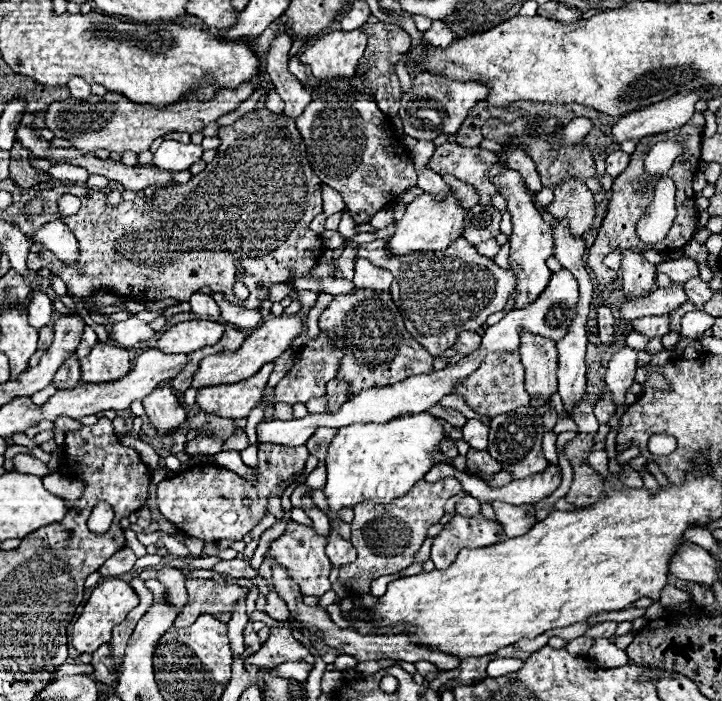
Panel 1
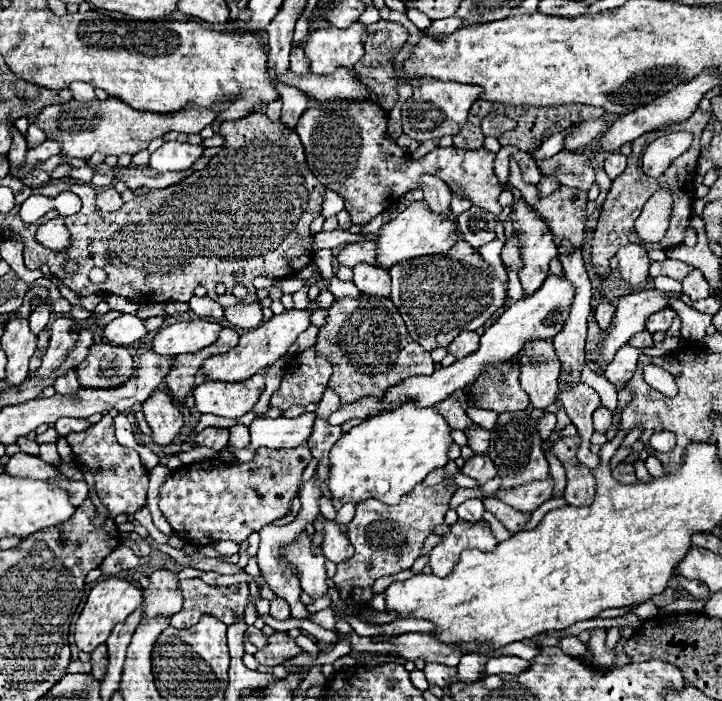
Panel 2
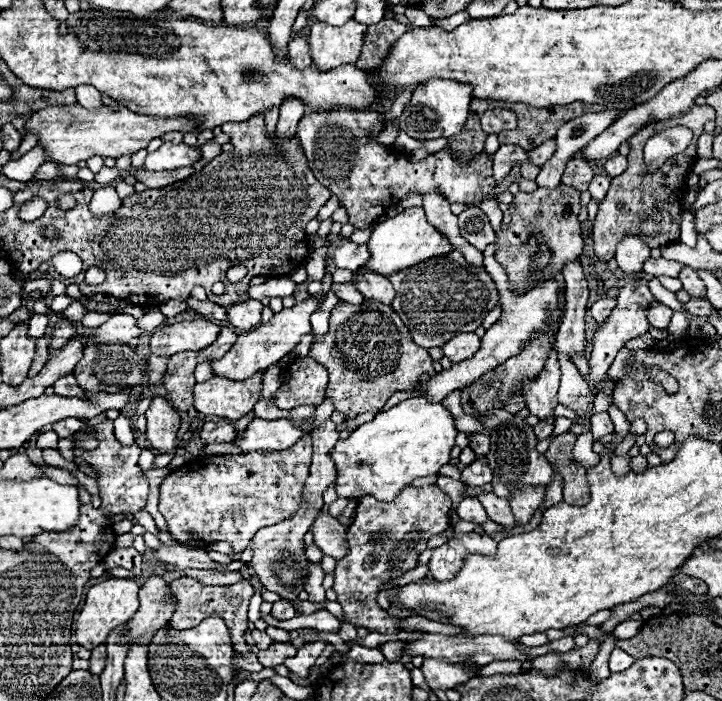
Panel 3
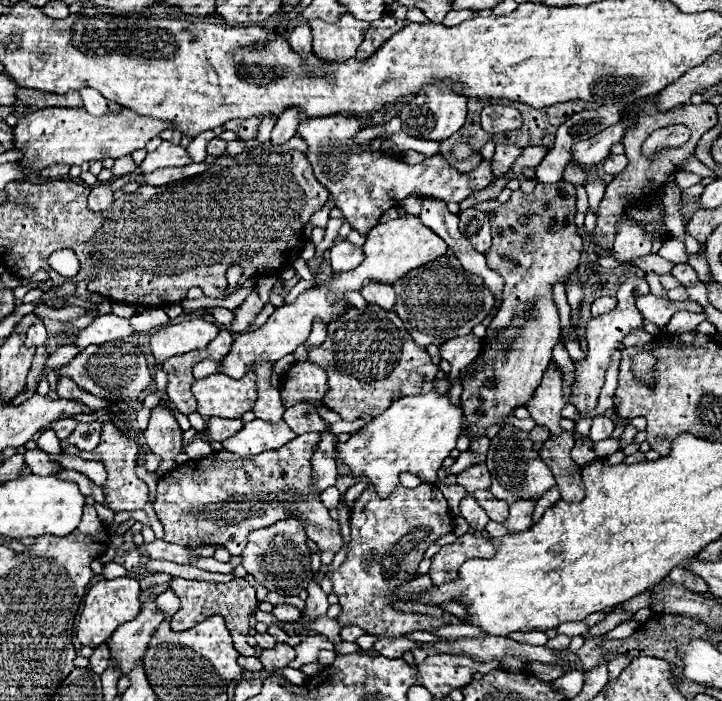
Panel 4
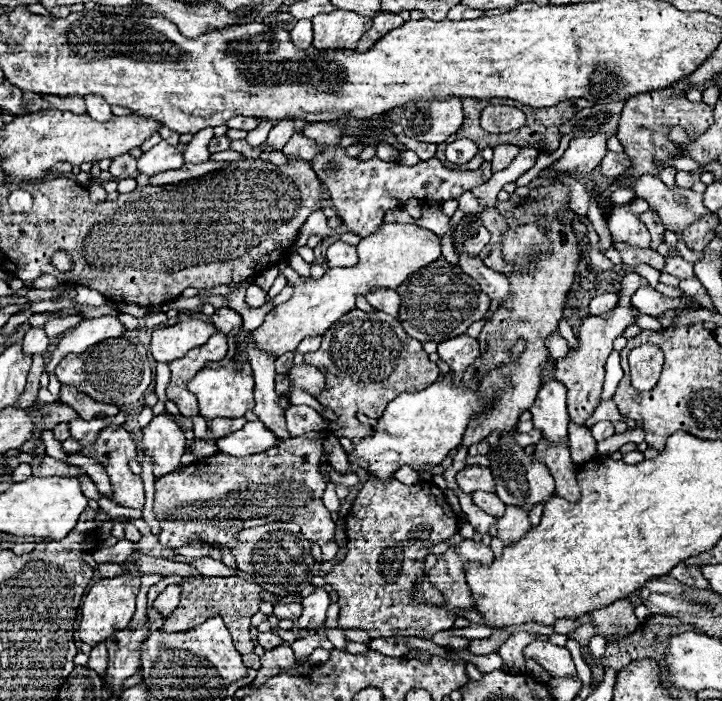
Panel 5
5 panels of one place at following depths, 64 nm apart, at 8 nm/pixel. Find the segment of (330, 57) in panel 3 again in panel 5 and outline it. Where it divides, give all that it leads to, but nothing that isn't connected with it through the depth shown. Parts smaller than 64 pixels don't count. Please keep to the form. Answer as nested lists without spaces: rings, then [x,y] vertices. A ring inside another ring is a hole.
[[[336,10],[330,14],[314,16],[312,24],[314,48],[356,48],[372,20],[350,10]]]

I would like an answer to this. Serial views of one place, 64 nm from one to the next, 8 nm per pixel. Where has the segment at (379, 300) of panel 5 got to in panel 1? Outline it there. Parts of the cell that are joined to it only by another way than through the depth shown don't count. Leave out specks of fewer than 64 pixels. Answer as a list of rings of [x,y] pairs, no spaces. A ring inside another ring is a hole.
[[[356,260],[356,276],[354,276],[354,286],[358,288],[374,288],[374,290],[388,290],[392,284],[394,276],[392,272],[374,266],[368,260]]]

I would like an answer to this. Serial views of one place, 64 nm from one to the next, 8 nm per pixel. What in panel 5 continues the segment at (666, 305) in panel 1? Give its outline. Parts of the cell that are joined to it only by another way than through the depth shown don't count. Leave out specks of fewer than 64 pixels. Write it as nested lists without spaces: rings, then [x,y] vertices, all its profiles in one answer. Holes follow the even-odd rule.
[[[626,274],[622,280],[622,288],[620,288],[620,302],[614,310],[600,314],[600,316],[588,316],[582,326],[580,326],[580,334],[578,334],[578,350],[576,352],[568,352],[568,356],[564,360],[556,362],[556,380],[562,382],[568,388],[568,414],[570,420],[578,426],[584,424],[586,418],[590,418],[600,402],[600,392],[602,392],[602,382],[604,382],[604,364],[610,356],[610,352],[614,350],[614,340],[618,336],[624,334],[624,330],[632,324],[636,324],[636,312],[630,304],[632,300],[632,292],[636,292],[636,288],[646,286],[646,278],[638,276],[638,274]]]

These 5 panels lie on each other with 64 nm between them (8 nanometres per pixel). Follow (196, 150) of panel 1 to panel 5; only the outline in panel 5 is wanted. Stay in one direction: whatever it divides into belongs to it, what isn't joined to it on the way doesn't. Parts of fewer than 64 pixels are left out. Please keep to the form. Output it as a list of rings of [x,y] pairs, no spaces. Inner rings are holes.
[[[164,140],[160,144],[156,144],[152,150],[144,152],[138,160],[138,172],[148,174],[148,176],[154,176],[154,174],[166,172],[166,170],[176,170],[182,166],[184,166],[182,152],[178,152],[176,146],[170,146]]]

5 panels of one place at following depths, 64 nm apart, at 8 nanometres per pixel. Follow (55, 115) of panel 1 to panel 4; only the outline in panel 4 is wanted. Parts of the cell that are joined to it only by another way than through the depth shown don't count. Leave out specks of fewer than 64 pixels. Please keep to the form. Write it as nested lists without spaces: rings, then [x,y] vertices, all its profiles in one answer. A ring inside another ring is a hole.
[[[42,108],[38,112],[32,112],[28,116],[22,116],[18,124],[14,126],[14,148],[22,150],[24,156],[20,158],[20,164],[26,162],[30,166],[32,174],[38,174],[48,164],[68,164],[68,166],[80,166],[82,162],[90,160],[106,160],[106,158],[122,158],[132,154],[134,150],[142,150],[148,140],[158,136],[164,130],[172,130],[174,124],[168,124],[166,120],[156,120],[150,116],[138,116],[136,112],[122,108],[120,112],[106,112],[104,116],[92,116],[84,108]]]

